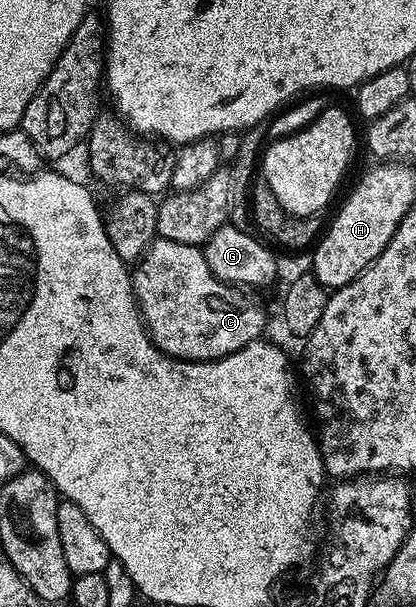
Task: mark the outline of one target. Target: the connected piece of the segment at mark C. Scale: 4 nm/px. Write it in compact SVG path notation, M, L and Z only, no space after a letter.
M159 237L152 241L141 262L136 264L132 281L136 301L151 340L163 353L171 357L190 361L211 361L227 357L264 334L262 331L265 327L265 311L262 305L252 298L254 297L252 294L213 276L200 246L186 245L171 241L167 237Z

